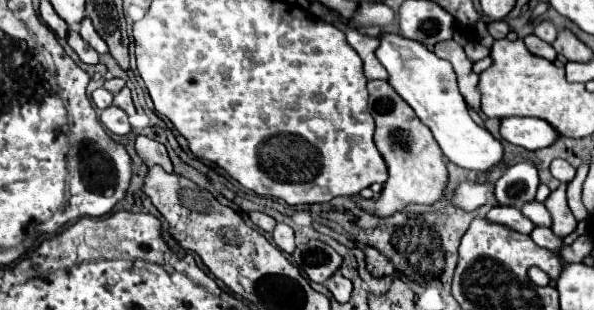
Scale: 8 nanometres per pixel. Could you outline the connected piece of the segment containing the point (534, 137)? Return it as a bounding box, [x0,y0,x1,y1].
[501,117,557,151]

